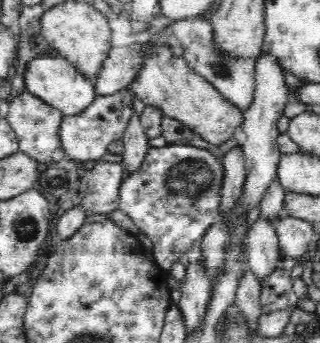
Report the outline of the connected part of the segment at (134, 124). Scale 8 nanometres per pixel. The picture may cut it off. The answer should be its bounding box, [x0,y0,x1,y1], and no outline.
[121,113,149,174]

